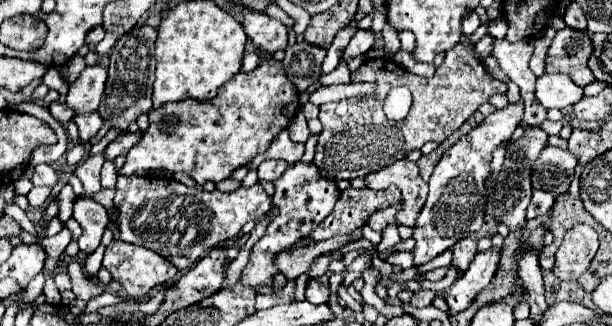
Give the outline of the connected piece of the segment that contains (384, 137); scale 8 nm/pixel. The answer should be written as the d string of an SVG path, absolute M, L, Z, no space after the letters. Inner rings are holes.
M460 41L450 51L450 57L444 59L442 67L446 67L446 73L434 73L428 79L428 77L420 77L420 75L404 71L392 59L380 57L380 59L366 59L356 71L352 71L352 81L354 83L358 83L358 81L370 81L370 83L378 85L378 91L376 91L376 95L372 99L344 99L344 101L338 101L338 103L324 103L324 105L320 105L318 119L322 123L322 133L318 137L316 157L314 157L314 165L320 169L320 173L326 179L366 177L368 173L380 171L380 169L392 165L394 161L404 159L410 151L420 149L428 141L442 143L448 135L452 135L492 95L506 95L508 93L508 85L506 83L502 83L502 81L498 81L498 79L494 79L494 77L490 77L486 73L486 69L482 67L482 63L476 57L474 43L470 43L470 41ZM398 85L404 85L404 87L410 89L414 103L412 103L412 109L410 109L408 117L404 121L394 123L394 121L386 119L386 115L382 111L382 105L384 105L384 99L386 99L388 91L392 87L398 87Z

